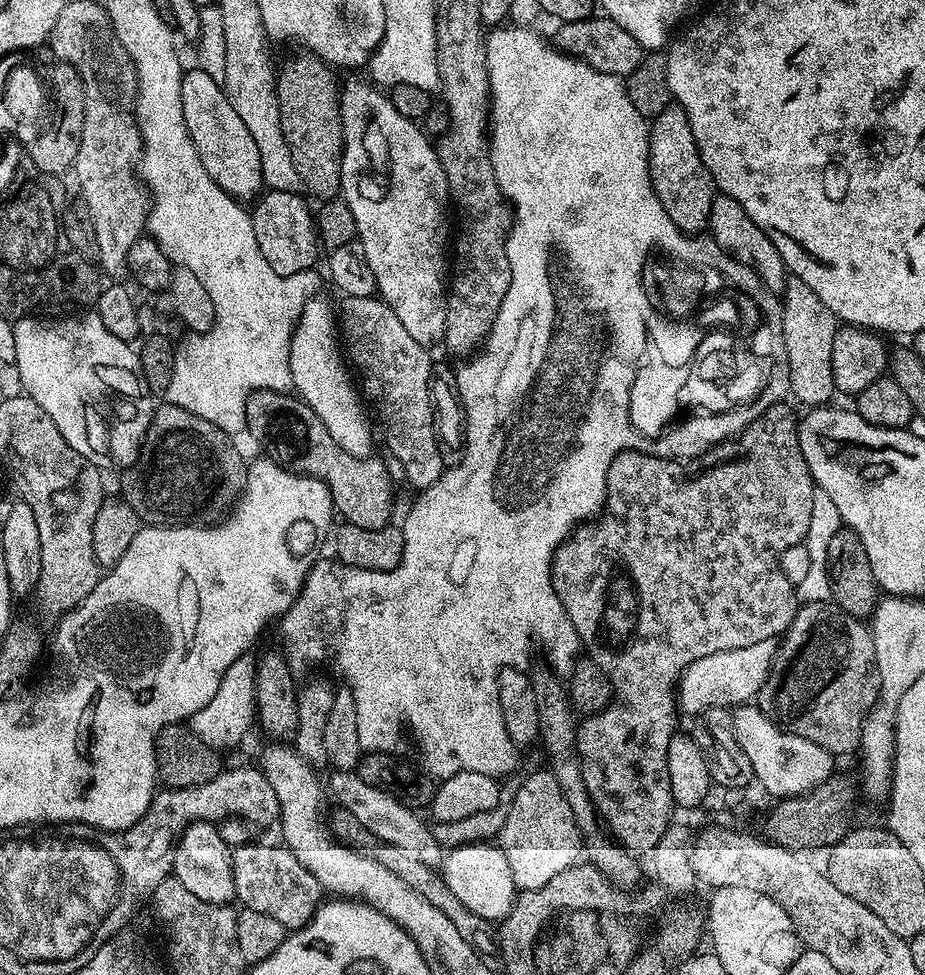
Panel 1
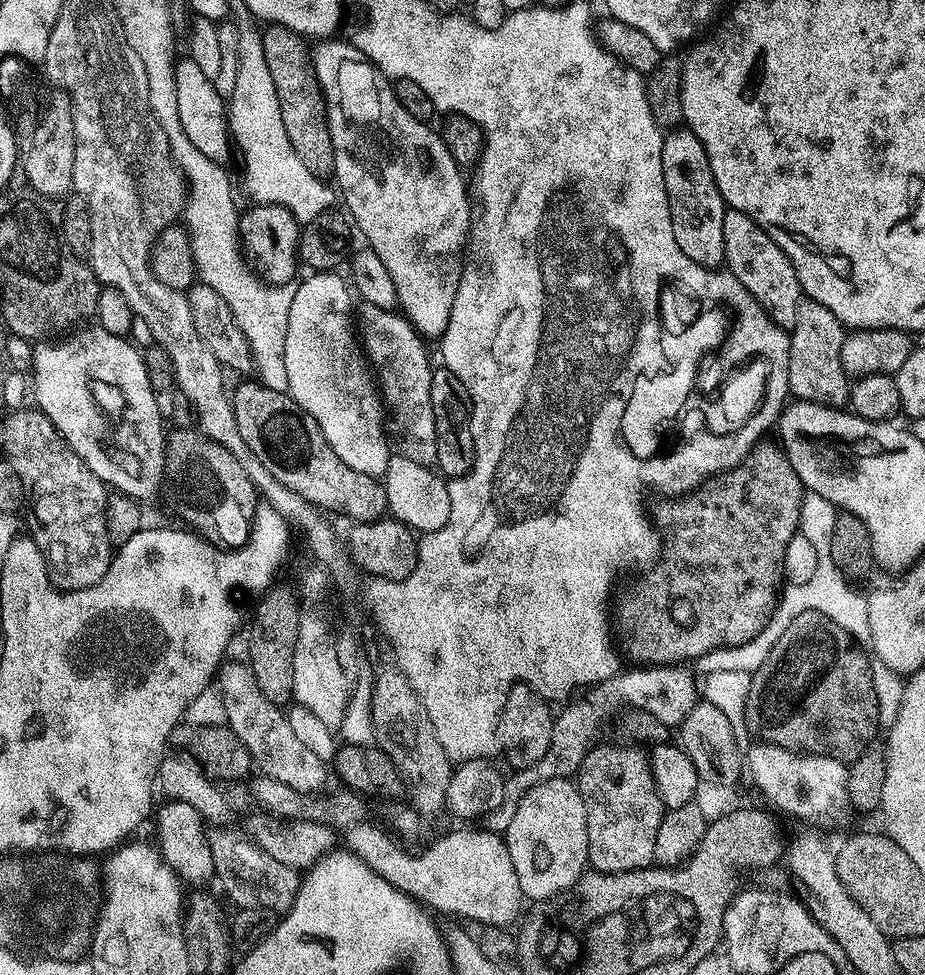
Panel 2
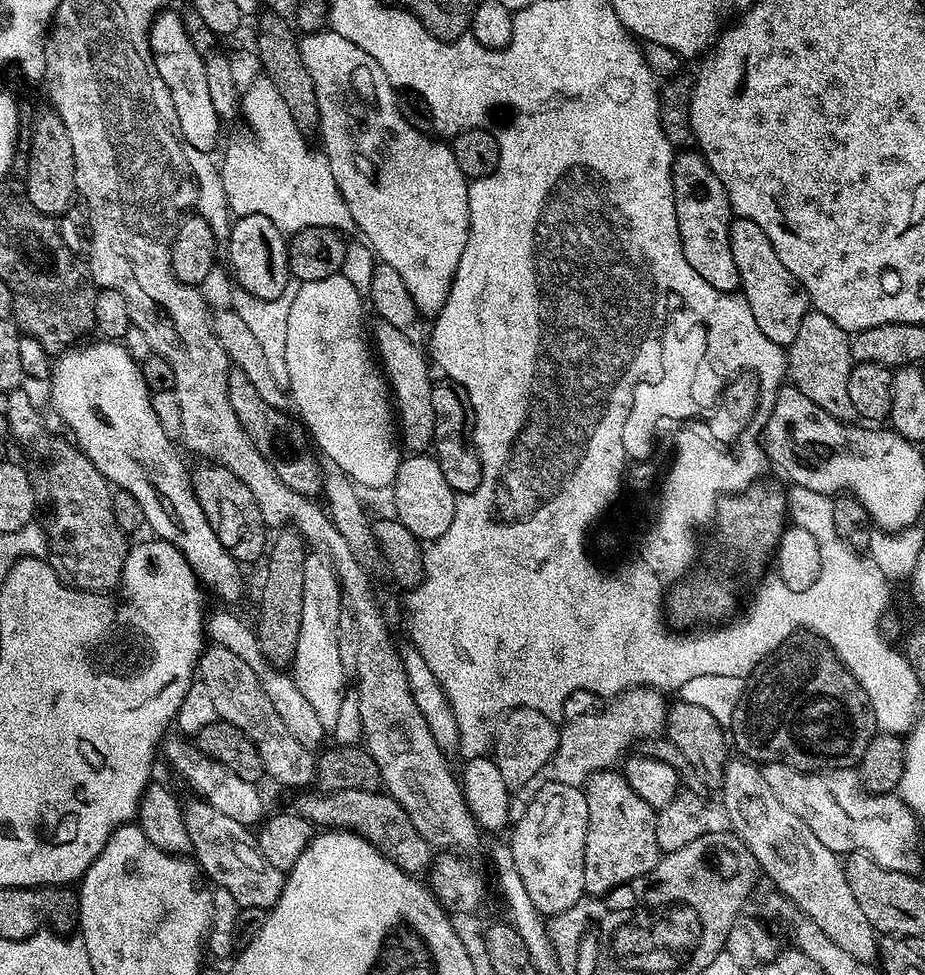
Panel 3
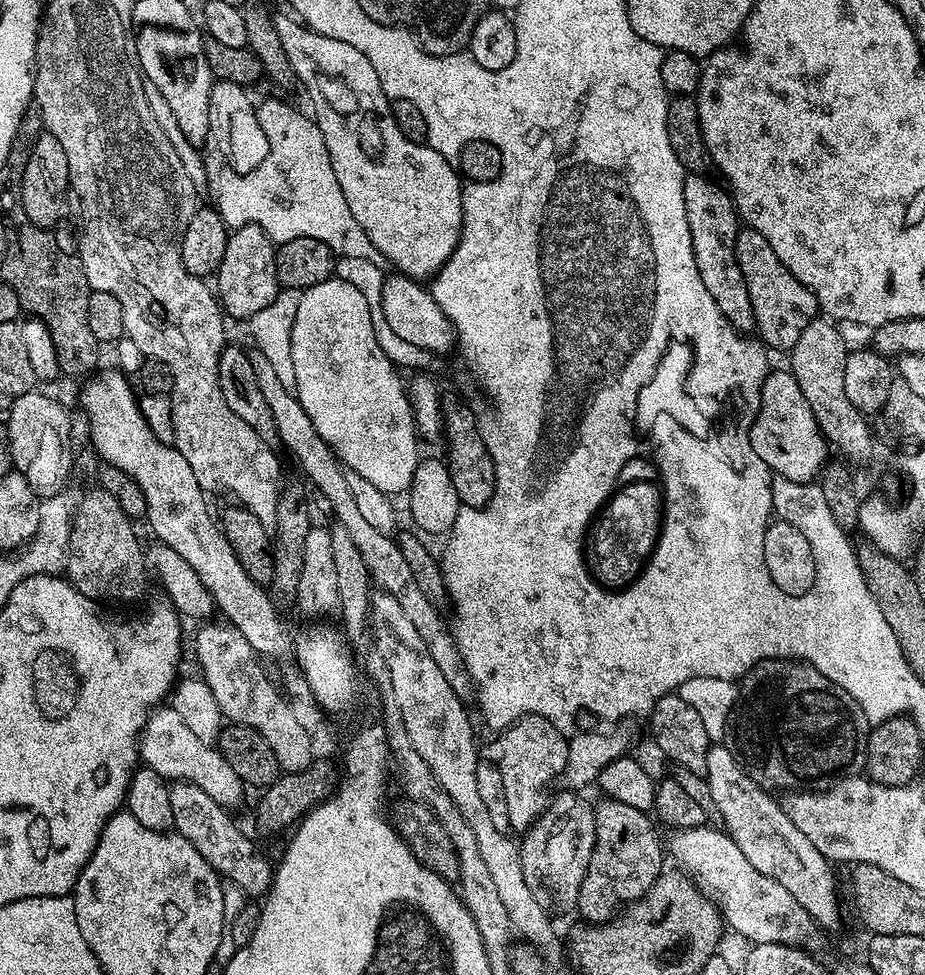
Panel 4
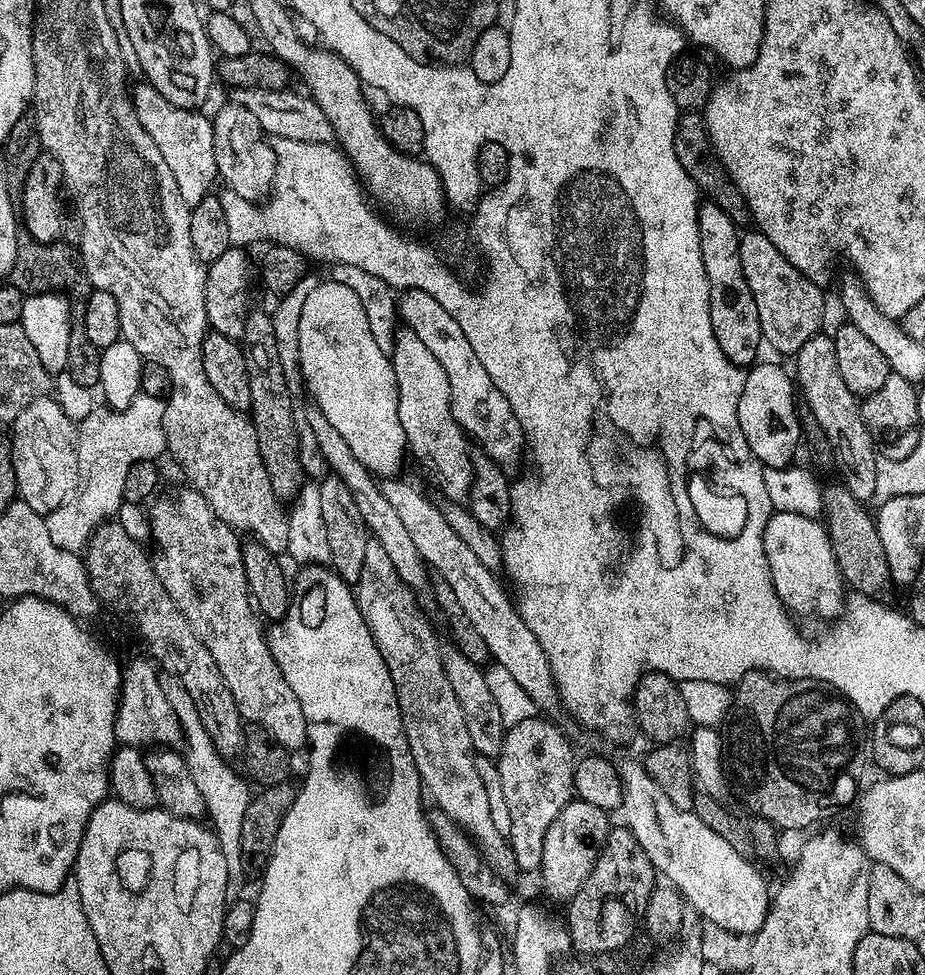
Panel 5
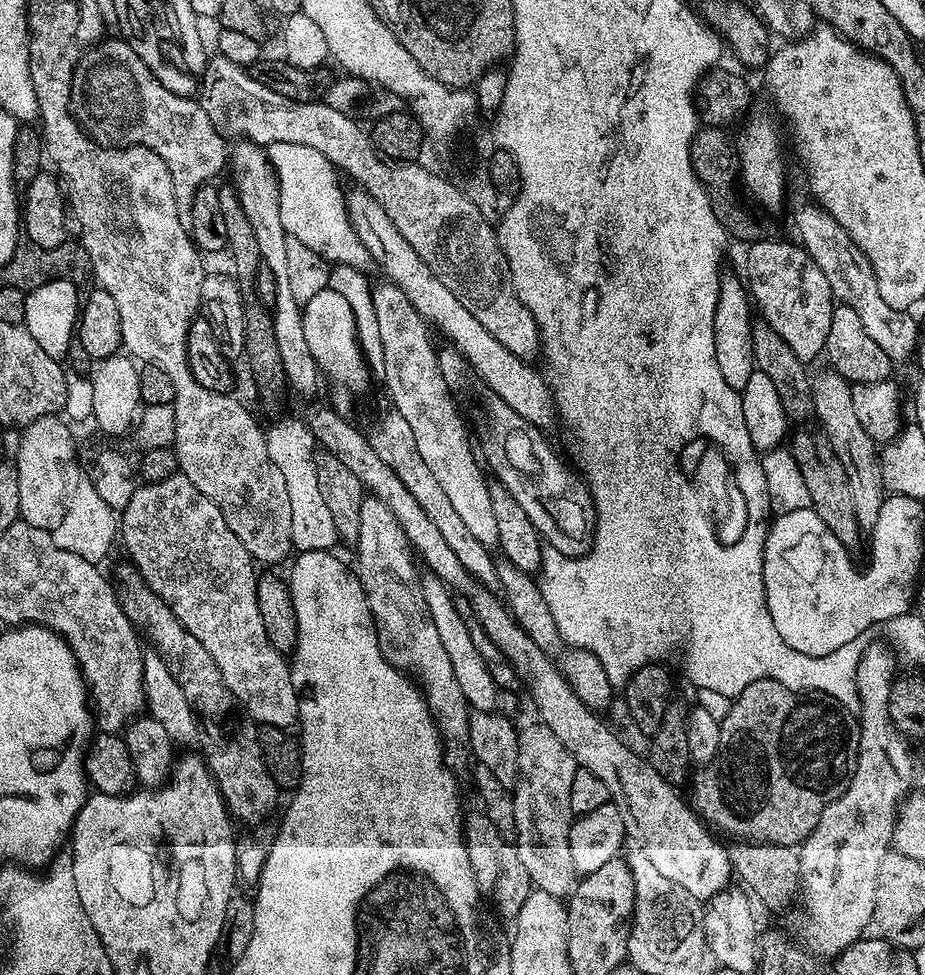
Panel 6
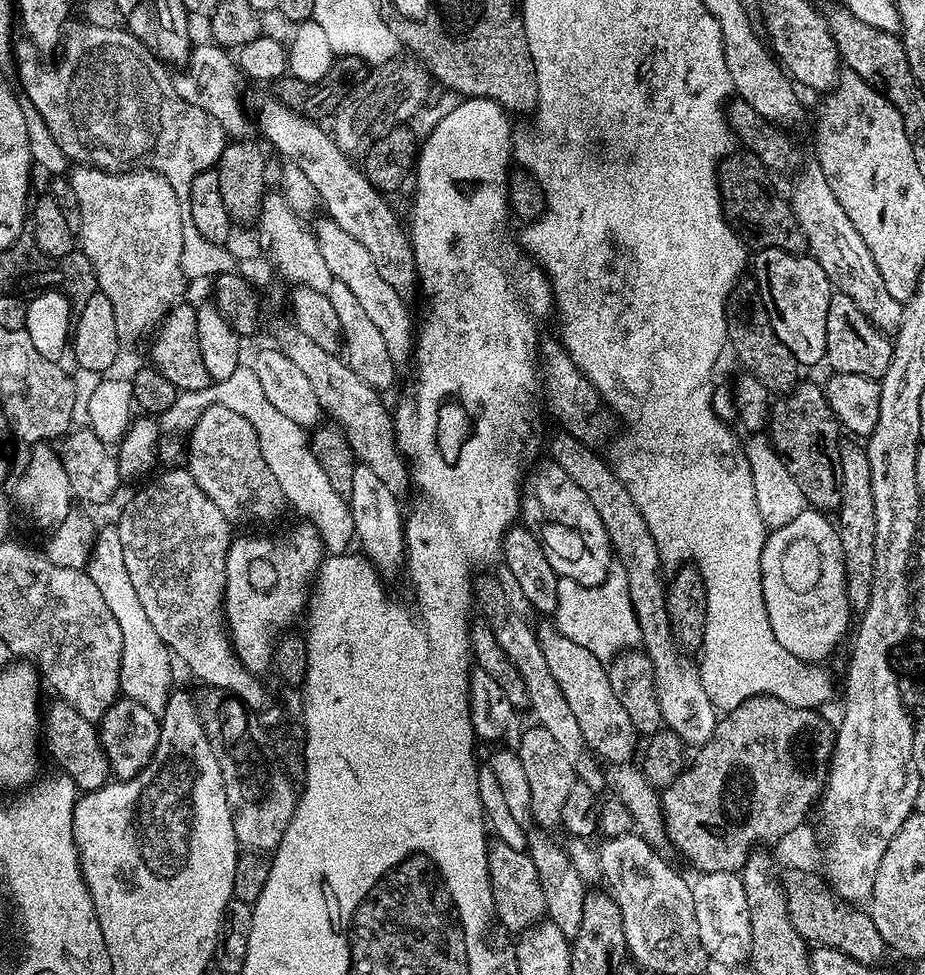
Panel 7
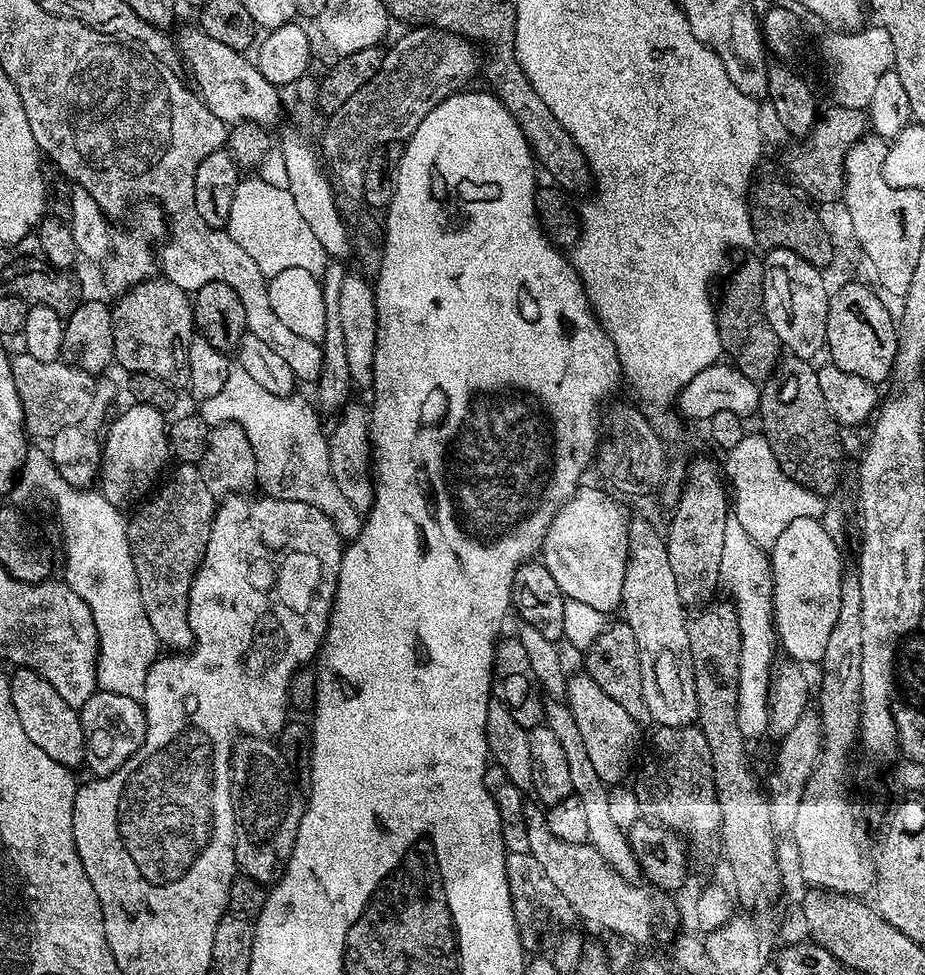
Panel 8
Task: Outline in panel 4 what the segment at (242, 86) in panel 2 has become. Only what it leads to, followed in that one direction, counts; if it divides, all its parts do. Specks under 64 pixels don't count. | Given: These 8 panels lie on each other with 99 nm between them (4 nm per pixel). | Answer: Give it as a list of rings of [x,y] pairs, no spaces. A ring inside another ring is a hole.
[[[272,100],[259,101],[256,104],[258,123],[266,134],[268,153],[264,161],[249,172],[225,171],[226,174],[216,184],[216,201],[214,207],[224,219],[229,229],[235,230],[247,224],[256,224],[274,242],[302,238],[318,238],[330,246],[337,257],[373,259],[377,255],[375,246],[370,242],[366,230],[358,226],[354,214],[350,214],[350,206],[346,206],[346,194],[342,194],[342,186],[338,186],[338,178],[334,178],[334,166],[330,166],[330,154],[326,150],[326,142],[315,135],[308,136],[308,128],[300,116],[287,112],[280,104]]]

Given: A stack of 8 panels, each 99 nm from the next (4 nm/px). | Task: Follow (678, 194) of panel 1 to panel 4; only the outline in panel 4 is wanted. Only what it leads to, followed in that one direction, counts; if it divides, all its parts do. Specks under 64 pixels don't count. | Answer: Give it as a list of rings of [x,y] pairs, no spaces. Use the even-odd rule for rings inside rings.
[[[708,174],[685,175],[684,185],[688,219],[696,244],[696,259],[699,261],[700,272],[703,272],[704,282],[711,288],[710,296],[735,329],[744,334],[751,333],[755,329],[756,319],[746,290],[746,278],[742,278],[736,257],[736,235],[741,229],[736,205],[727,187],[720,185],[719,188]]]

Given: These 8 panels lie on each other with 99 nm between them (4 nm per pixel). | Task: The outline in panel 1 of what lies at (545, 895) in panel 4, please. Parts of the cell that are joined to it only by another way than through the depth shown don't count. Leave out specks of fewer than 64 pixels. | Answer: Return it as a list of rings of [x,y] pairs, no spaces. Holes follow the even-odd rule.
[[[551,771],[536,772],[533,776],[526,777],[524,781],[522,779],[519,781],[512,805],[506,814],[506,822],[498,837],[498,845],[510,862],[517,889],[526,892],[546,886],[550,878],[554,878],[554,874],[562,874],[577,863],[576,855],[579,852],[581,855],[582,852],[580,828],[576,824],[576,816],[570,810],[570,802],[566,802],[566,794],[562,794],[562,786],[558,786]]]

